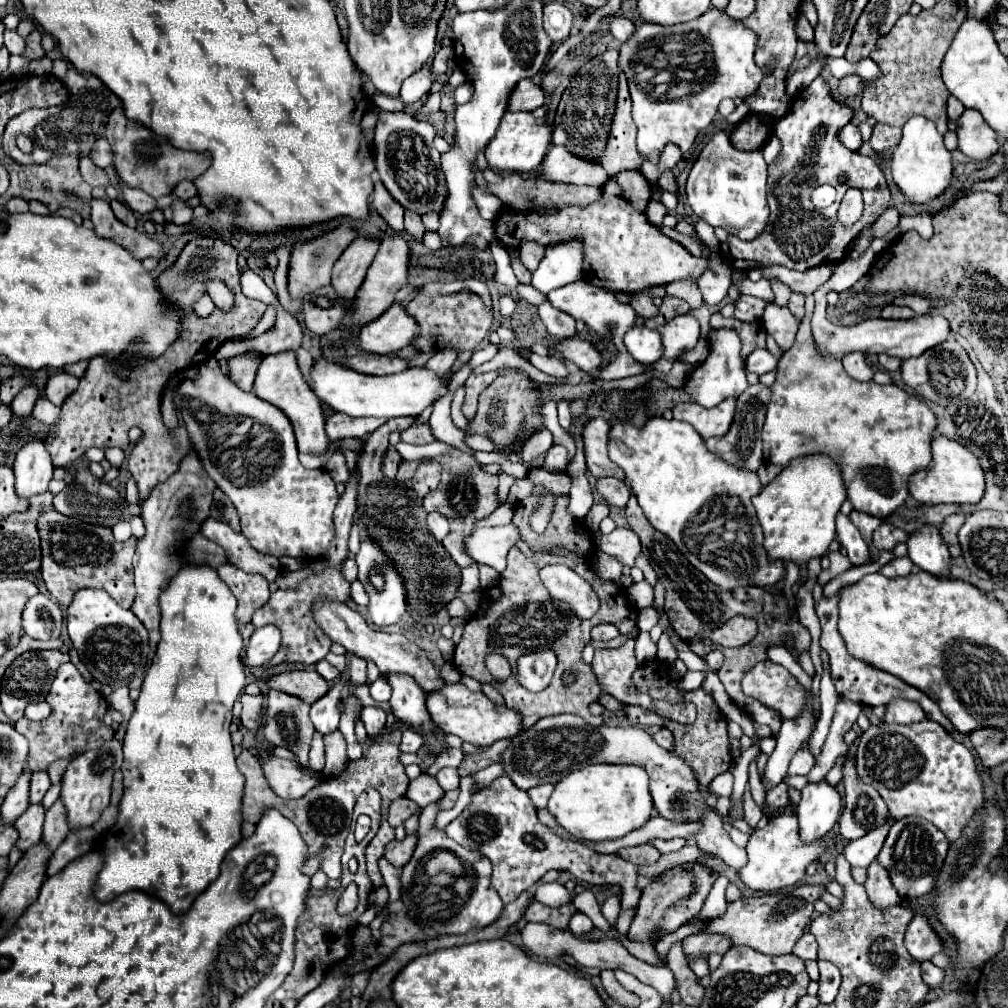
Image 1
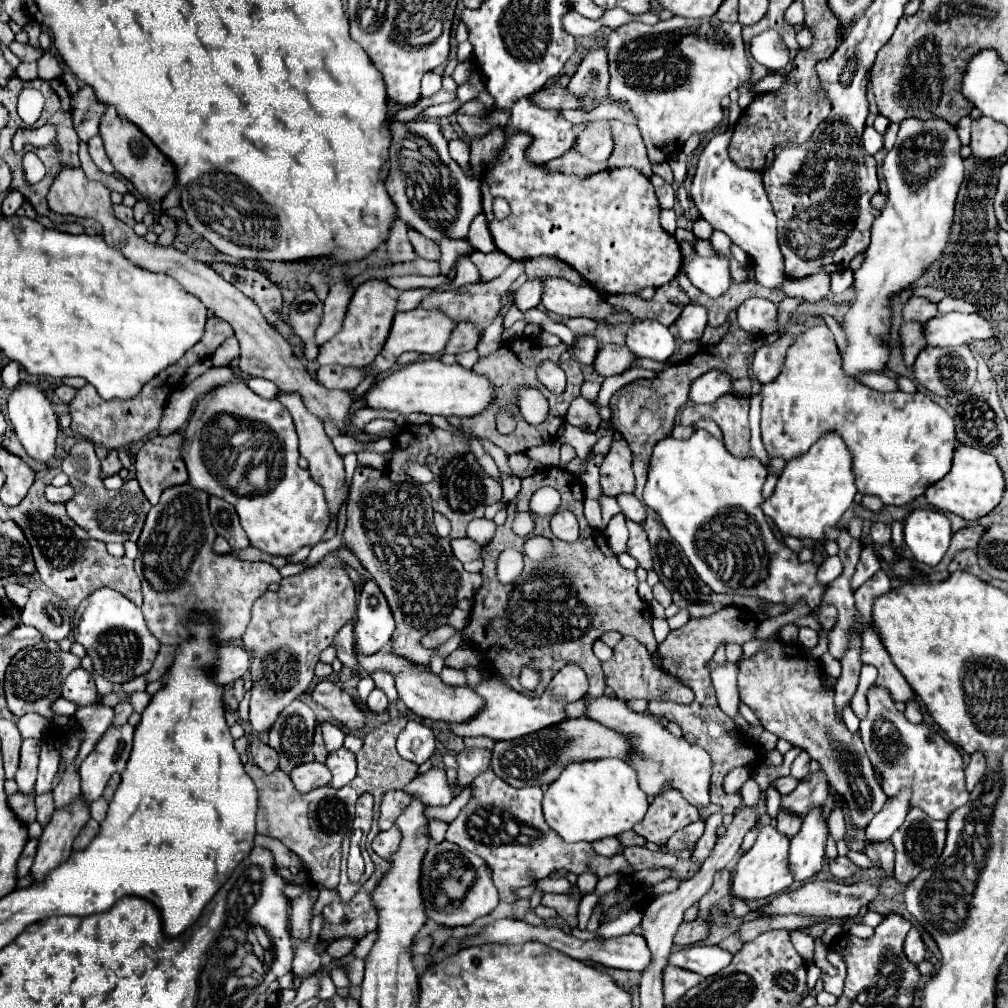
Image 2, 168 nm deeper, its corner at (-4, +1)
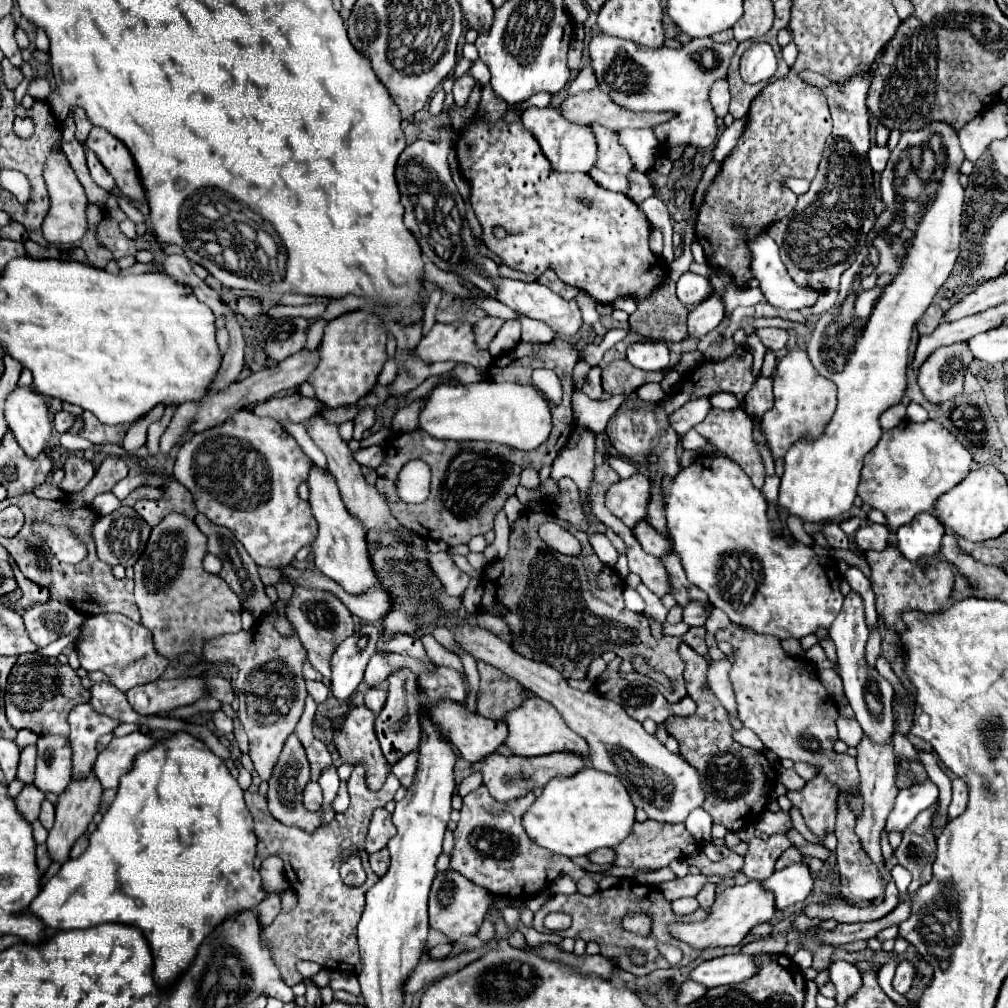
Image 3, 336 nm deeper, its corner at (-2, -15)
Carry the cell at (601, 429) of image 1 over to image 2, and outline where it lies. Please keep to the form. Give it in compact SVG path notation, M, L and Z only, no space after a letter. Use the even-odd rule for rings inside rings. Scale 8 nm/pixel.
M613 440L609 452L603 456L601 462L601 488L605 496L617 496L623 492L633 492L635 476L631 470L633 454L627 448L627 442Z

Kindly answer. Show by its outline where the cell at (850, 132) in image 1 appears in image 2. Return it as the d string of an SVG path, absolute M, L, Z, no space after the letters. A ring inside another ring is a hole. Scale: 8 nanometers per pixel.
M867 126L863 132L863 146L865 146L865 152L873 156L877 150L881 150L883 136L873 126Z

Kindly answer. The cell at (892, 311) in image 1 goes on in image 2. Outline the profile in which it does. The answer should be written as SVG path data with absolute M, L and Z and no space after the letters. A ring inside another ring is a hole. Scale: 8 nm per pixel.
M909 298L903 306L903 320L905 322L927 322L931 316L937 316L937 304L929 302L927 298Z

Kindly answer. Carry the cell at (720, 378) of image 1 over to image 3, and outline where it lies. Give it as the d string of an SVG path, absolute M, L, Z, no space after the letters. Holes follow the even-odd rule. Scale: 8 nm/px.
M699 398L699 400L693 400L685 406L681 406L679 410L673 412L673 416L669 416L669 424L671 428L683 436L685 432L689 432L695 424L699 424L707 412L711 410L711 404L709 404L709 398Z

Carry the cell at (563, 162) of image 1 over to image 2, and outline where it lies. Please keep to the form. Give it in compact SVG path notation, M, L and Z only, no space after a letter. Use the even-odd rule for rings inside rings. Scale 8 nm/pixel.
M589 122L587 128L577 136L573 150L593 162L605 162L611 154L613 140L607 122Z

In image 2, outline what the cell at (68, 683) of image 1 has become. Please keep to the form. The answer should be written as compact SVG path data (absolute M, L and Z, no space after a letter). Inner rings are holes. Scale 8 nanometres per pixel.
M75 668L65 684L63 684L63 694L65 700L77 704L79 708L85 708L89 704L97 702L97 688L95 688L95 680L83 670L83 668Z

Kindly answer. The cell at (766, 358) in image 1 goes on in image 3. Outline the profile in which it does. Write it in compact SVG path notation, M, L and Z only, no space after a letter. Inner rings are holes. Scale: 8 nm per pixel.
M759 376L759 380L753 384L753 388L745 396L745 412L753 420L761 420L761 416L773 408L773 388L771 388L771 378Z

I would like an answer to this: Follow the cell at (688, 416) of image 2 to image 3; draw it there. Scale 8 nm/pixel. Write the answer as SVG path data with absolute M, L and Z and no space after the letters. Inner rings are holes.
M711 408L709 414L707 414L707 418L705 418L701 424L697 424L695 430L697 430L709 444L715 444L715 446L717 446L719 450L723 450L733 462L737 462L757 488L763 486L763 480L765 480L763 458L761 458L761 454L757 452L755 444L753 444L753 436L751 436L753 420L751 420L751 416L749 416L743 408L733 408L733 410L717 410L717 408Z

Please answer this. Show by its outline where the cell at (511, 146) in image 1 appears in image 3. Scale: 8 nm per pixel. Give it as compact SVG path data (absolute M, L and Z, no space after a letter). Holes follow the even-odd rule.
M529 106L523 112L521 122L525 124L525 128L529 128L533 132L533 136L541 144L541 150L547 156L547 160L553 164L553 168L557 168L561 172L589 172L595 166L595 162L597 162L597 142L595 142L595 136L591 132L591 128L569 122L561 114L559 108Z

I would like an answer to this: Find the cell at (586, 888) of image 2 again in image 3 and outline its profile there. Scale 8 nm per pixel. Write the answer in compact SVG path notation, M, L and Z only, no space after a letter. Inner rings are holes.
M583 876L583 878L579 878L577 880L577 890L581 892L581 894L593 894L593 892L597 892L599 890L599 886L597 886L597 882L591 878L591 876Z

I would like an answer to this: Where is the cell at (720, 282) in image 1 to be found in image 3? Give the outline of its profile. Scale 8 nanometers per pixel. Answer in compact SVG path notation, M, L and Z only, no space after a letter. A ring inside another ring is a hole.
M687 272L677 280L677 298L685 306L705 300L705 296L709 296L709 292L711 292L709 280L703 276L697 276L693 272Z

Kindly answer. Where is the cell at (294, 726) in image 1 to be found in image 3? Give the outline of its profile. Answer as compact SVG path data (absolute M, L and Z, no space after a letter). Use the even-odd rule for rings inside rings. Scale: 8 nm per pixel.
M293 734L289 736L289 740L285 742L285 748L281 752L281 760L277 762L277 768L273 770L273 776L269 780L269 812L283 822L285 826L297 826L305 832L313 832L319 826L319 812L307 812L307 808L303 806L303 790L309 782L309 762L305 756L305 750L299 742L299 738Z

